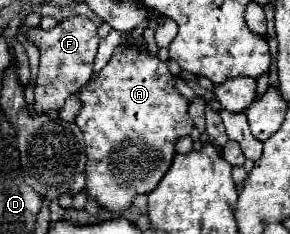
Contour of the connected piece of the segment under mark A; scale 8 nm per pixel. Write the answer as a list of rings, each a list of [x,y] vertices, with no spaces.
[[[125,34],[125,40],[119,48],[115,48],[109,64],[91,76],[87,88],[81,88],[79,96],[83,102],[83,108],[79,110],[75,124],[81,128],[87,148],[87,184],[85,190],[89,198],[95,198],[103,208],[121,212],[131,206],[135,194],[147,194],[151,192],[163,174],[167,172],[167,166],[171,166],[173,154],[175,154],[175,140],[179,136],[191,134],[193,122],[187,114],[187,98],[179,94],[179,90],[173,84],[173,74],[169,72],[165,62],[159,62],[157,56],[153,56],[145,48],[135,48],[127,40],[129,34]]]

